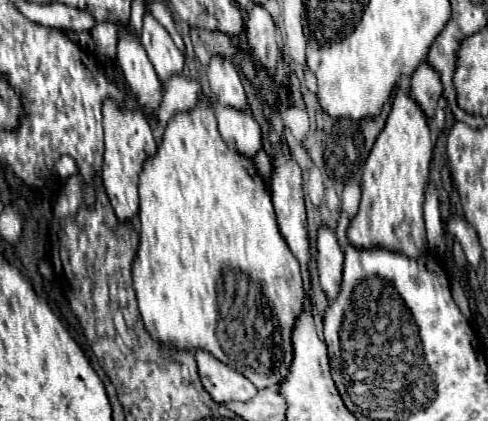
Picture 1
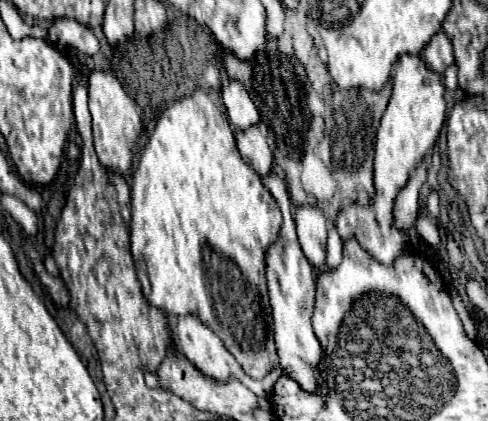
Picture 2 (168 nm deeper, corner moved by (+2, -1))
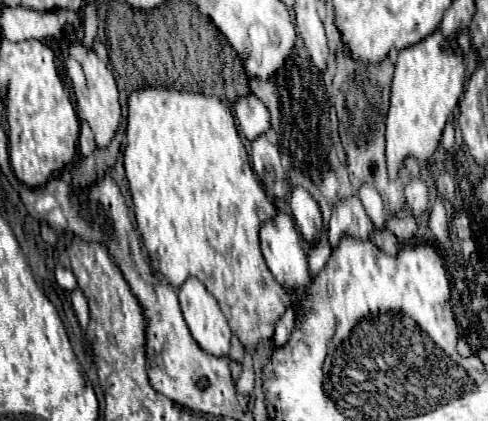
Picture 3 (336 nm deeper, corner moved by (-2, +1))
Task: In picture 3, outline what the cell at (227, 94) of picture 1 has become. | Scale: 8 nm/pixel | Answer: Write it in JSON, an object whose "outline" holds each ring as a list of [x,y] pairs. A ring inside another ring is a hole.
{"outline":[[[250,94],[248,98],[240,98],[234,104],[234,114],[236,114],[236,120],[240,122],[240,128],[246,140],[250,142],[270,130],[268,108],[254,94]]]}

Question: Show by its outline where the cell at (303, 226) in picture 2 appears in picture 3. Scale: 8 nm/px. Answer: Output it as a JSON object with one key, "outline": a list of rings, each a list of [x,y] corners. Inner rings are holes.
{"outline":[[[292,188],[290,210],[304,240],[312,244],[316,236],[322,232],[322,214],[316,200],[304,188]]]}

